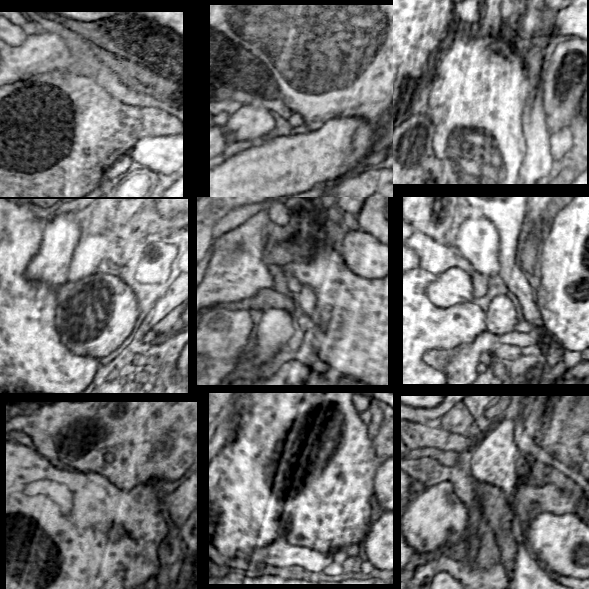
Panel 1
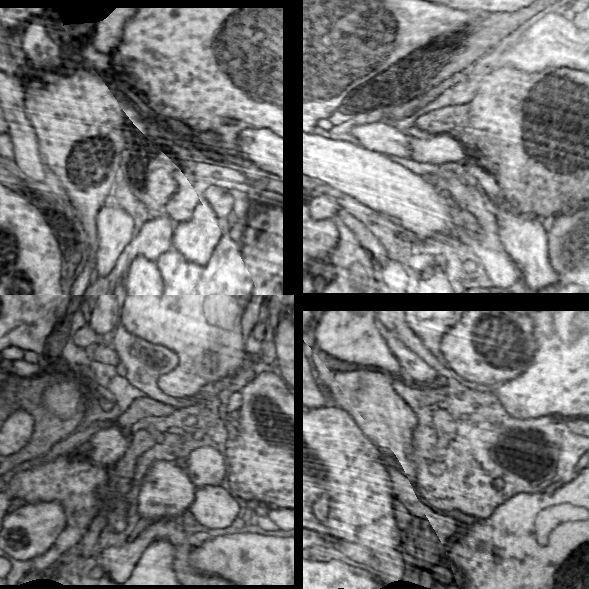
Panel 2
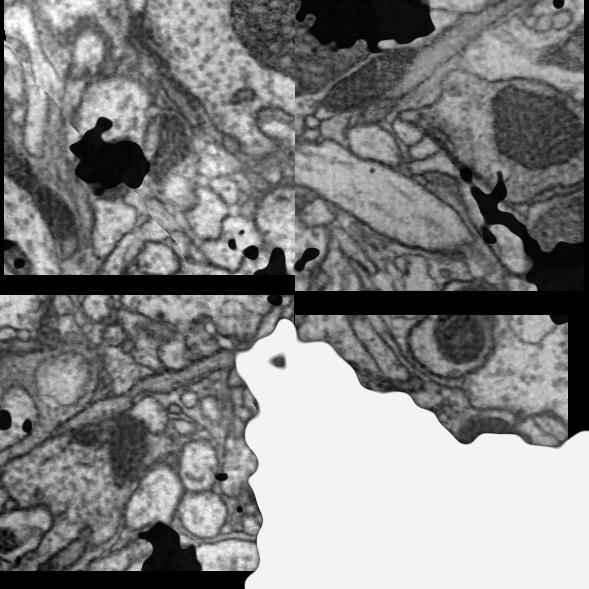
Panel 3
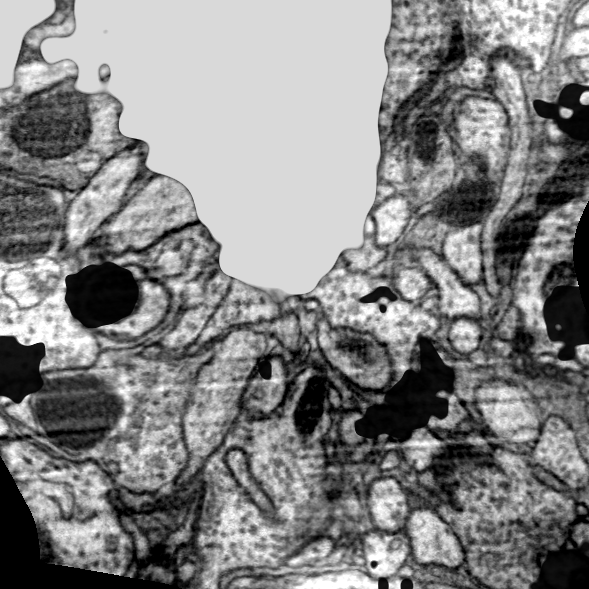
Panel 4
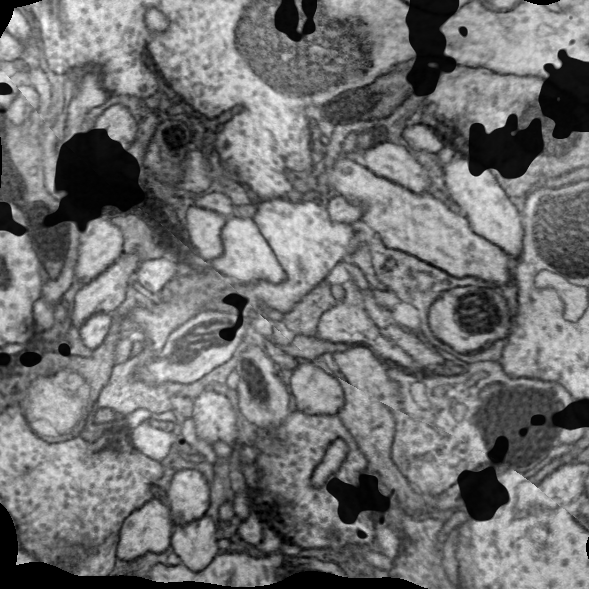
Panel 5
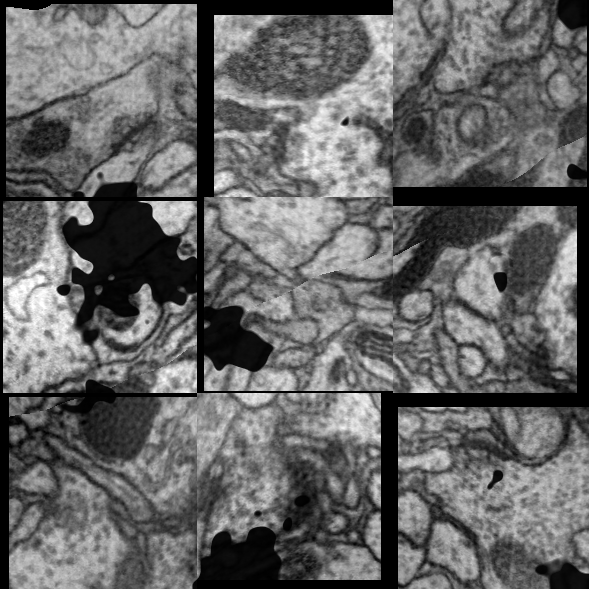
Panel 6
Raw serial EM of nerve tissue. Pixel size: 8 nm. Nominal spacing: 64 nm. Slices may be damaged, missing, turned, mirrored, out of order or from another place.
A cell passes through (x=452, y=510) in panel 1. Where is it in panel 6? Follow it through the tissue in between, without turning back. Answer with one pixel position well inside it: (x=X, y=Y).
(x=450, y=547)

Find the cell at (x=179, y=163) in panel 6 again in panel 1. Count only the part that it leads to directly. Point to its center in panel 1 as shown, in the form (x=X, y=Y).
(x=250, y=123)

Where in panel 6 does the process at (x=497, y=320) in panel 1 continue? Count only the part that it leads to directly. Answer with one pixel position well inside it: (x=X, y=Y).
(x=473, y=362)

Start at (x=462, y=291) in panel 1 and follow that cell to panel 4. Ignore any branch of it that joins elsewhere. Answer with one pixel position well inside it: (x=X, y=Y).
(x=413, y=284)

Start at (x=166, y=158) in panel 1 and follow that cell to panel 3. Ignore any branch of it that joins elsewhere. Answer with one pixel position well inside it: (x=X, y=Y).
(x=426, y=148)

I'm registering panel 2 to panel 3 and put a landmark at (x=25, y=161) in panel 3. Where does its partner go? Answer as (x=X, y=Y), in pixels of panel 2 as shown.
(x=26, y=179)

